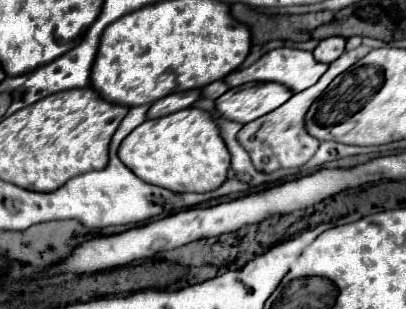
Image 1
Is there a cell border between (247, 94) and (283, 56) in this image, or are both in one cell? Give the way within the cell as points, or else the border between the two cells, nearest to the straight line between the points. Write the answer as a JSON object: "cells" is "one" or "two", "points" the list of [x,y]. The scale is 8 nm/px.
{"cells":"two","points":[[229,88],[239,87],[245,85],[246,83],[253,82],[276,82],[288,87],[288,89],[290,89],[290,91],[292,91],[293,94]]}

